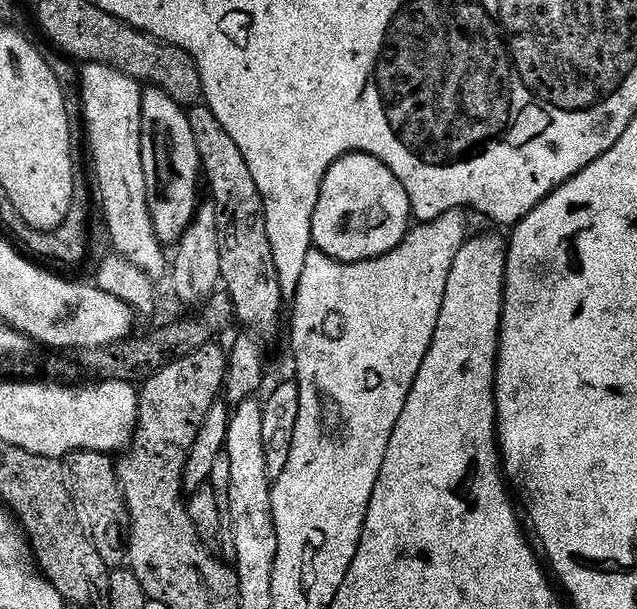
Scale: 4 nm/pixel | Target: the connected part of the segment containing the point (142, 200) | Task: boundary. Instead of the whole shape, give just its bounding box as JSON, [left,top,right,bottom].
[81,63,169,278]

